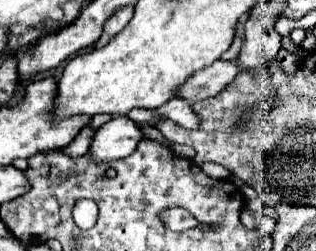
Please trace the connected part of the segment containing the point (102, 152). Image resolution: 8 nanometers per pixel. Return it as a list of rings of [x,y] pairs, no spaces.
[[[113,118],[111,122],[103,124],[97,130],[93,144],[89,148],[89,154],[97,162],[121,160],[129,156],[141,140],[147,140],[147,138],[139,124],[135,124],[129,118]]]

